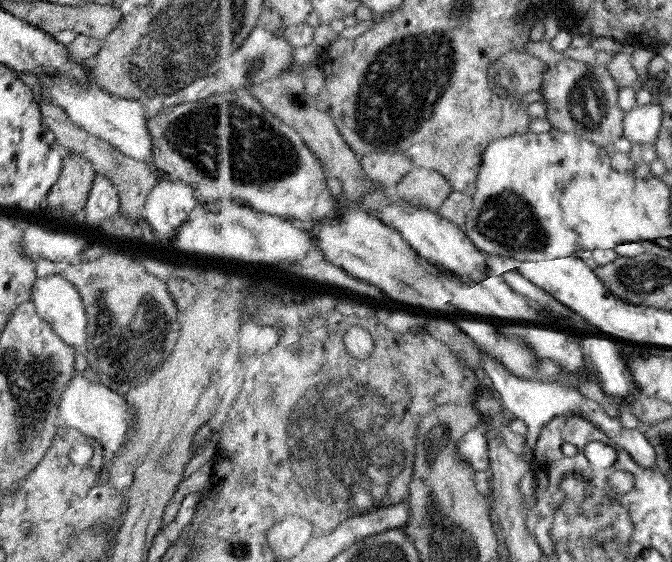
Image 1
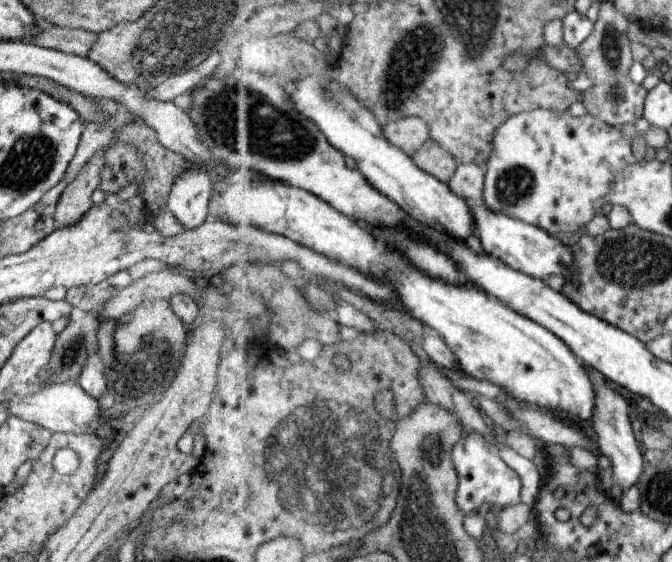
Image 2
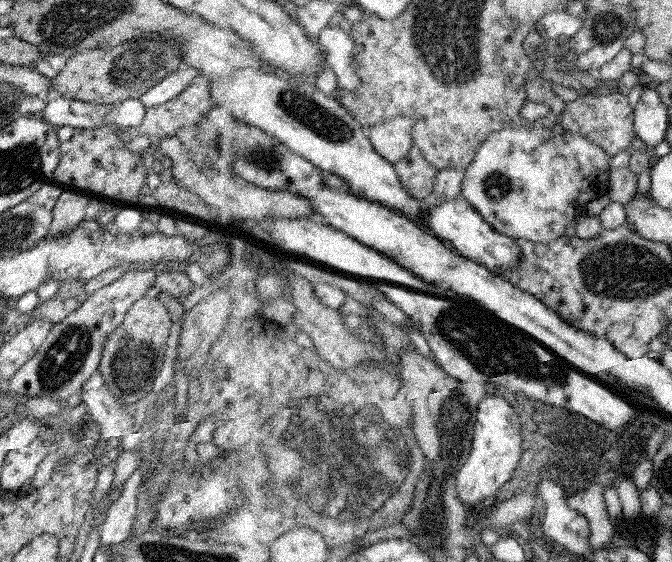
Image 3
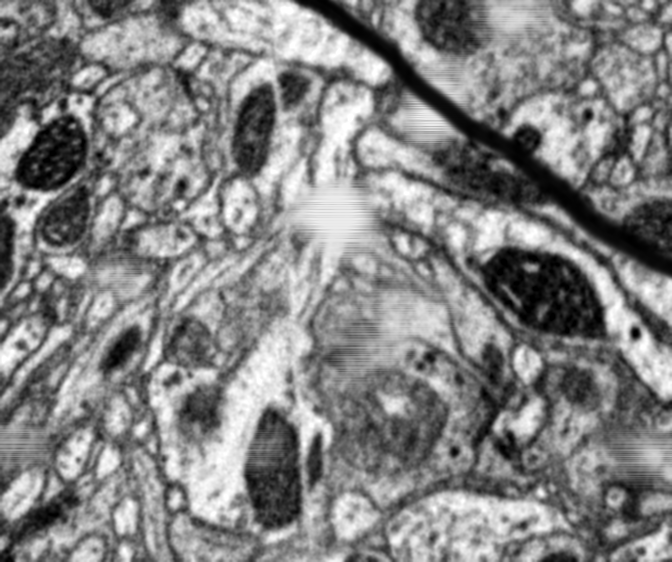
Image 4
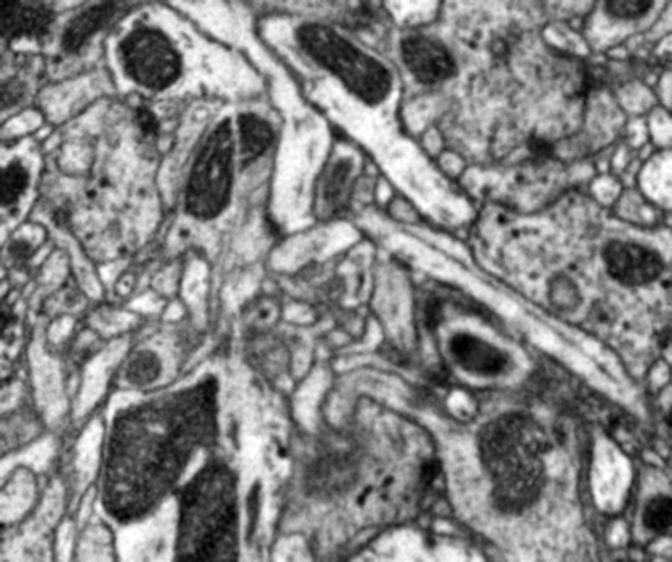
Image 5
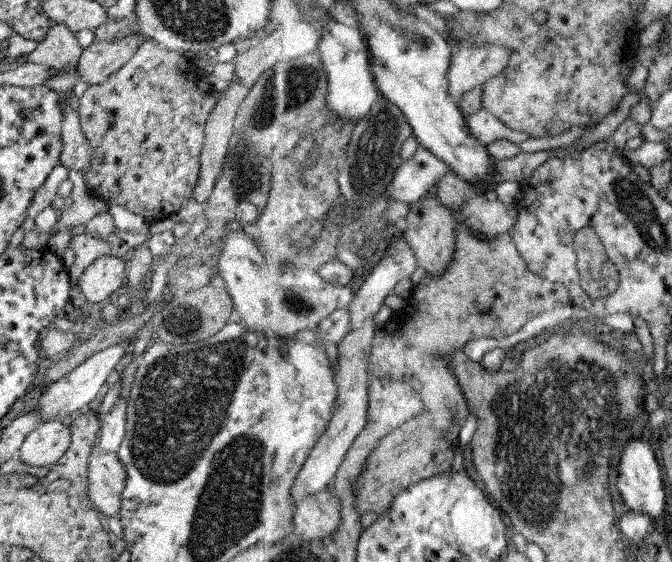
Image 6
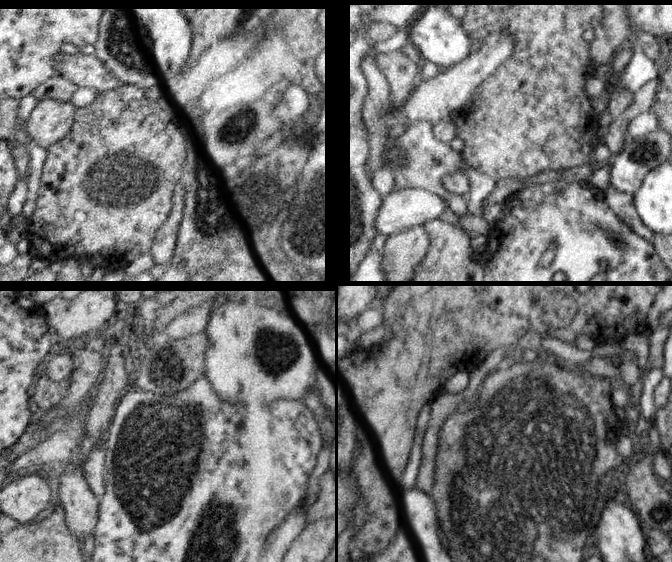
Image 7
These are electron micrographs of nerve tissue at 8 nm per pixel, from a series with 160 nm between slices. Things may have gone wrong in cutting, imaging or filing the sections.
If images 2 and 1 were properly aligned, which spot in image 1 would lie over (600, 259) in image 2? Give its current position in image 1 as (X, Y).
(609, 275)

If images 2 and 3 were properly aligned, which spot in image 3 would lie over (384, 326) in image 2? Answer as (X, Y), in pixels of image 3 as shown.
(379, 316)

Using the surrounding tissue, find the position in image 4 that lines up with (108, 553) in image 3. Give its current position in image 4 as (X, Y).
(161, 539)

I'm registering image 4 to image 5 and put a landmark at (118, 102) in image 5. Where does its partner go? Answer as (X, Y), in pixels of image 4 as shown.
(159, 60)

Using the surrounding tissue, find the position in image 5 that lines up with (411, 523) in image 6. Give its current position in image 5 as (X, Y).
(387, 559)

